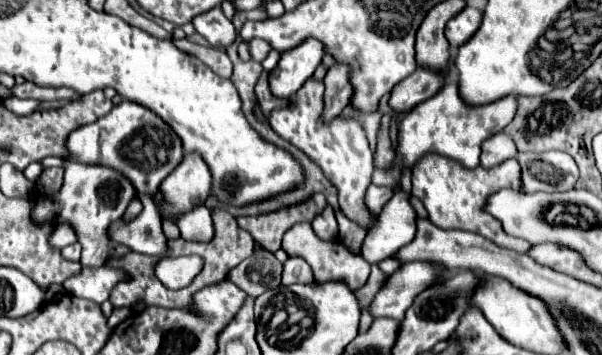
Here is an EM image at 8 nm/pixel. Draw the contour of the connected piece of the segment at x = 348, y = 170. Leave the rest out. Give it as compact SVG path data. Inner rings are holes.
M308 79L302 89L296 93L296 107L294 109L274 109L268 117L272 129L288 139L292 145L302 149L312 161L316 161L326 177L338 187L338 201L342 213L354 221L358 227L370 231L376 225L376 215L366 207L364 195L368 185L372 183L372 151L368 147L368 139L360 127L358 121L354 119L334 119L332 123L324 125L320 123L320 111L322 111L322 91L324 85L318 81Z

